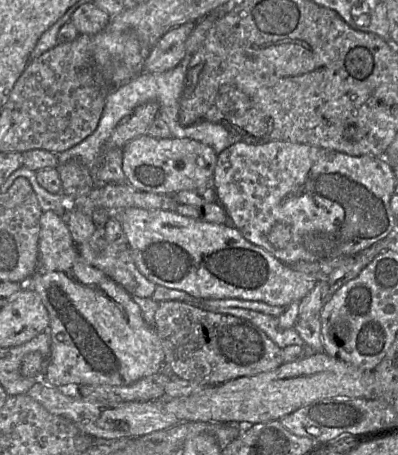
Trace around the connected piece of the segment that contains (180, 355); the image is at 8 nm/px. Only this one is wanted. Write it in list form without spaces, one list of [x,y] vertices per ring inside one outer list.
[[[180,300],[159,303],[155,313],[155,330],[162,340],[165,363],[170,366],[172,374],[200,385],[213,386],[239,377],[255,376],[275,370],[284,363],[283,349],[250,321],[229,314],[207,311]]]

